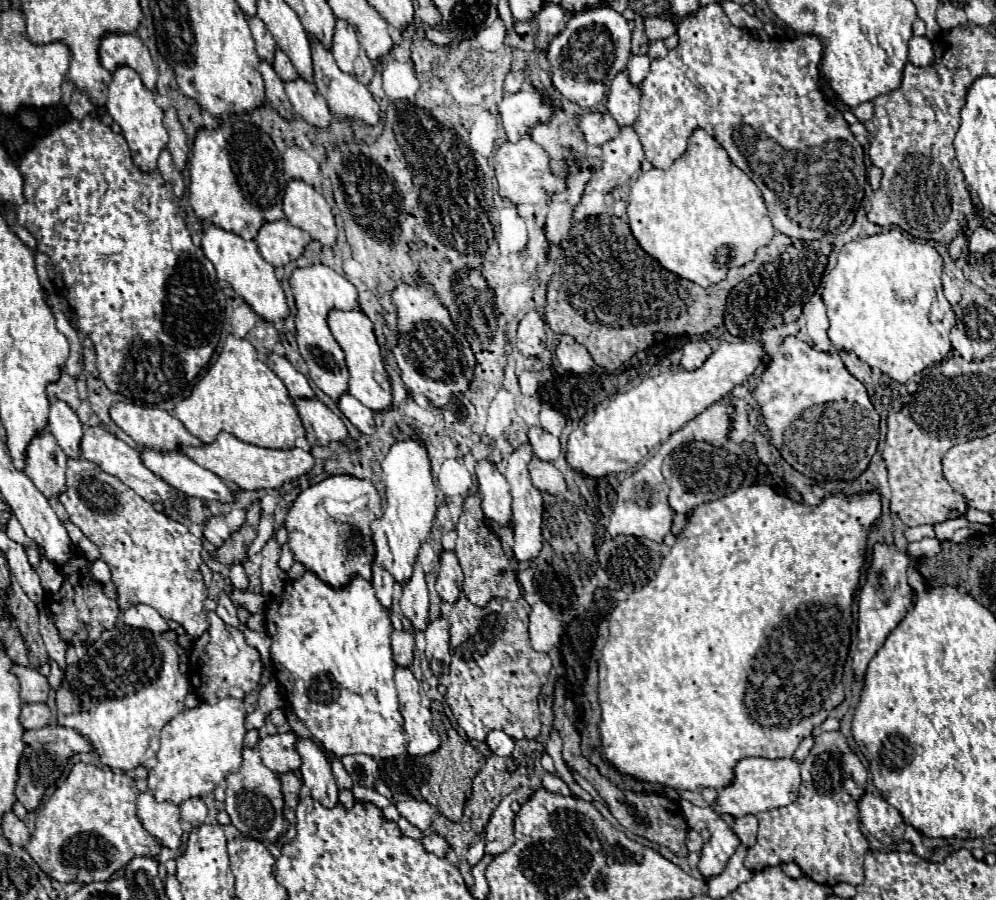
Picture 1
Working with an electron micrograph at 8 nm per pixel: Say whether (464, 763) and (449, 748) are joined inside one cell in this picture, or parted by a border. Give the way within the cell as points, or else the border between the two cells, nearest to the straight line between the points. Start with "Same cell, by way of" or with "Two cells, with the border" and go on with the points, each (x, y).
Same cell, by way of (457, 751)

